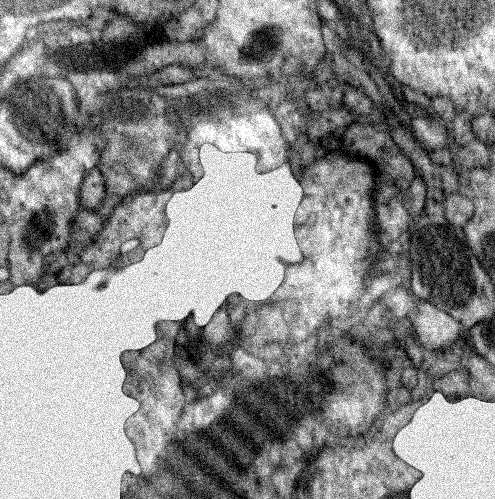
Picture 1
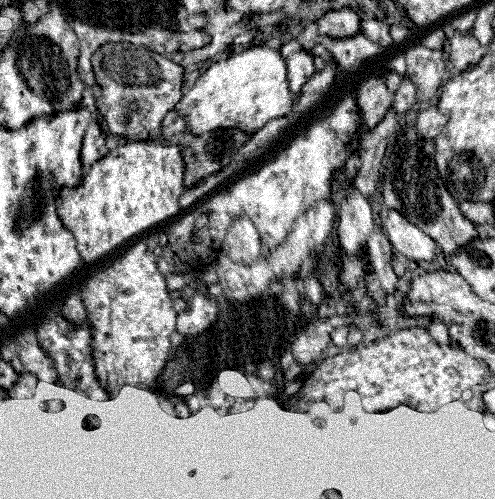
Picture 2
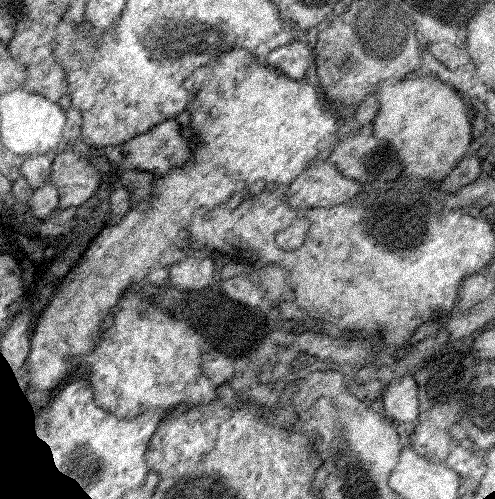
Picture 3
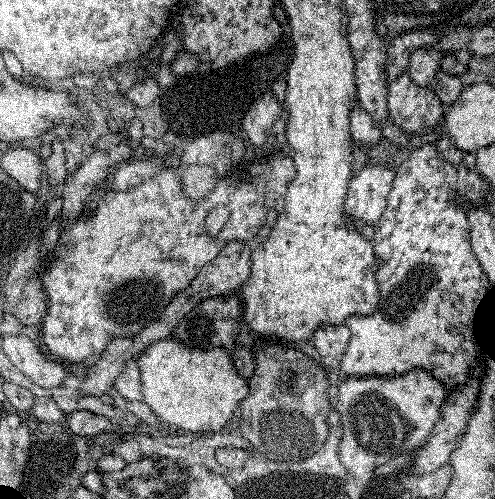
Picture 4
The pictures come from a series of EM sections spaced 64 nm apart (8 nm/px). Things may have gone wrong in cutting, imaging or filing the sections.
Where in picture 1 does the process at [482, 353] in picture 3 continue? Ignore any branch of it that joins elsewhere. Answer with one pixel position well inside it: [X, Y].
[460, 209]

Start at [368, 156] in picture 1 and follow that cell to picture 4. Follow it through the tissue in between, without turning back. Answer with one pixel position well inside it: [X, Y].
[23, 353]

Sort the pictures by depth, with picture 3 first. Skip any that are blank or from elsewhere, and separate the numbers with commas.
3, 4, 2, 1

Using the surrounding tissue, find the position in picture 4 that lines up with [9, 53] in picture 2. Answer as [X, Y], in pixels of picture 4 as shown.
[419, 441]

